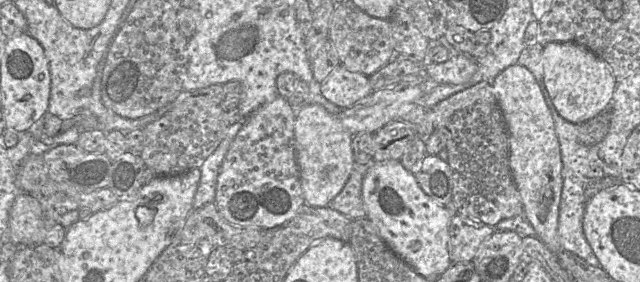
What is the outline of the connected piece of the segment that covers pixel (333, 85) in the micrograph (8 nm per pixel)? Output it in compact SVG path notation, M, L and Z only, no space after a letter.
M341 65L320 84L321 95L341 109L352 107L372 91L369 77Z

